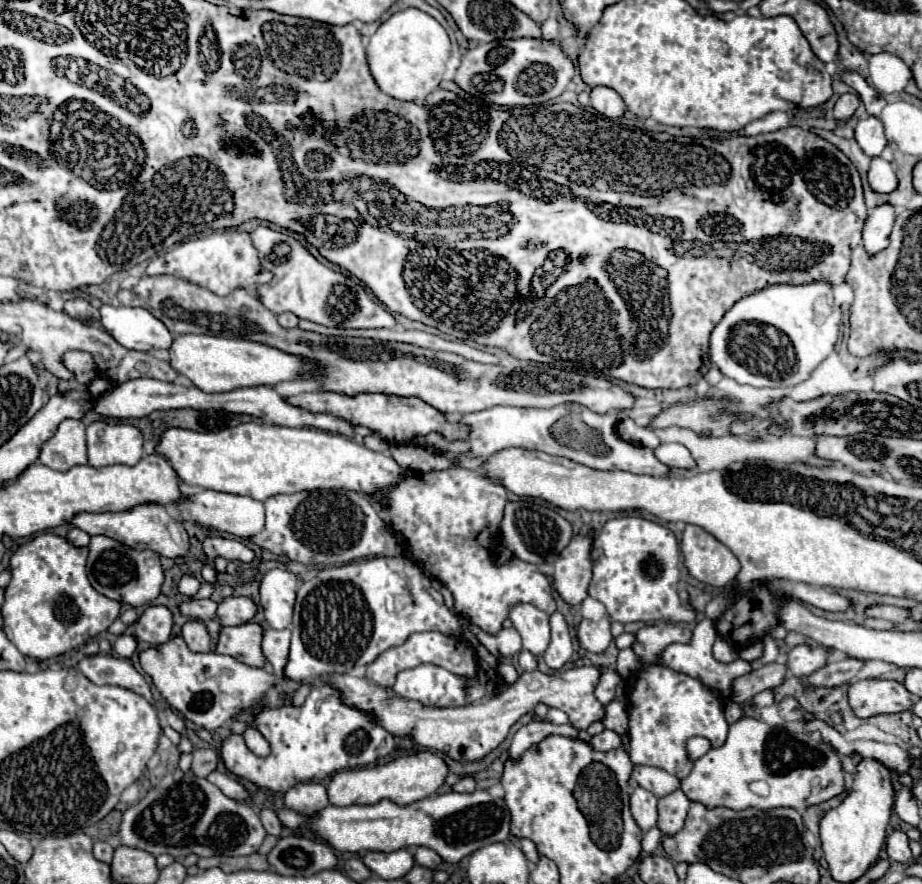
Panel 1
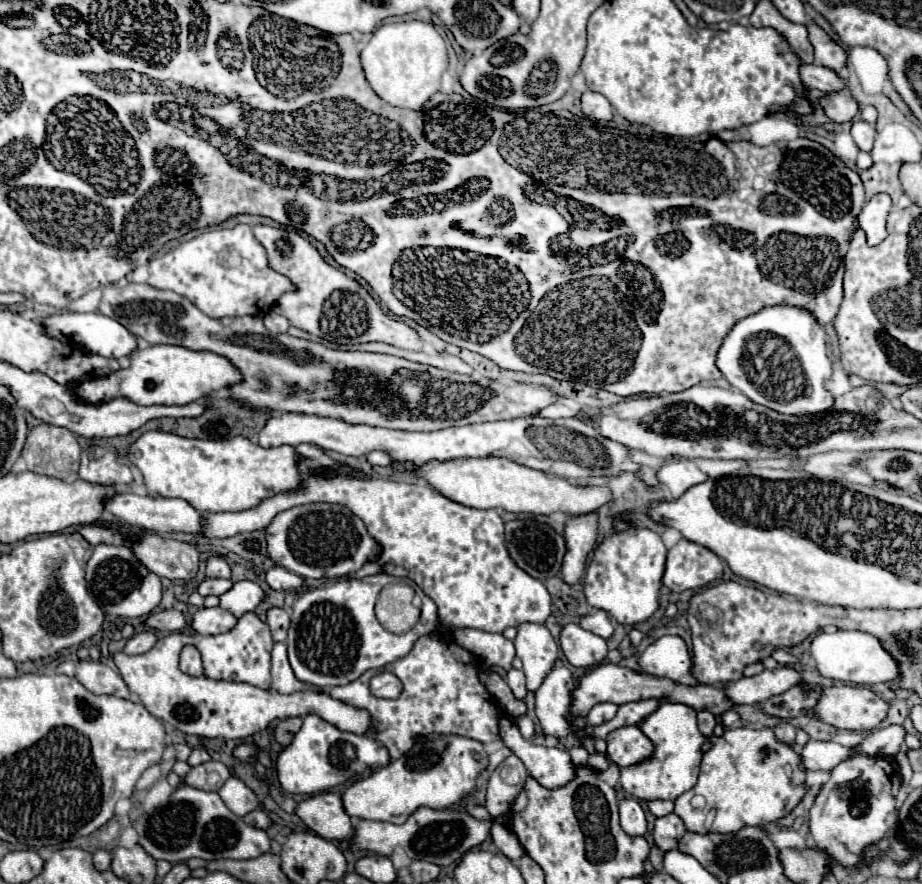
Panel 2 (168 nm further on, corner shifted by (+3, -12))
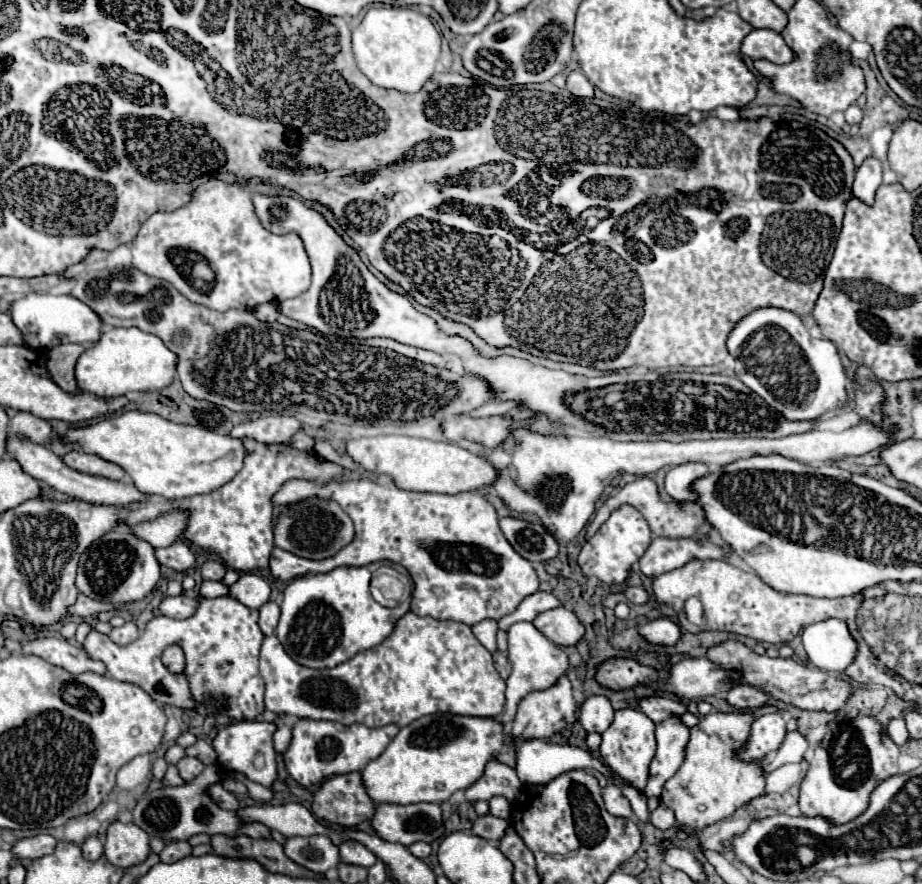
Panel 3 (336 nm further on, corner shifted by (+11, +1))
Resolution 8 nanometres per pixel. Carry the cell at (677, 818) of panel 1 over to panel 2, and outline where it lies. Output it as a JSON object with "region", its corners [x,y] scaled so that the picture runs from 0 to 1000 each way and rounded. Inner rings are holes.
{"region":[[[729,919],[729,921],[711,928],[709,950],[711,950],[714,959],[716,959],[718,964],[722,964],[722,962],[729,962],[729,959],[735,957],[735,950],[740,948],[742,941],[744,941],[742,930]]]}

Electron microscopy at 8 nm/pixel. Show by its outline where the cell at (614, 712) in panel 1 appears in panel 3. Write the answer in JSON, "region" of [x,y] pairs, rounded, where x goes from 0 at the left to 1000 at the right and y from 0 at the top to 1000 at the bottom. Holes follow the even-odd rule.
{"region":[[[672,802],[666,809],[664,820],[653,829],[653,843],[651,854],[653,861],[679,886],[683,886],[690,893],[698,893],[703,883],[703,865],[711,852],[711,836],[709,836],[709,818],[692,802]]]}

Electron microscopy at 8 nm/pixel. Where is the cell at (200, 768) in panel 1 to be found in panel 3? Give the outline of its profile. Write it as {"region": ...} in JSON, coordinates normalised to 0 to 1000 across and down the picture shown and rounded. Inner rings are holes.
{"region":[[[200,856],[200,859],[195,859],[195,861],[191,863],[191,868],[193,868],[193,872],[195,872],[195,879],[197,879],[200,883],[206,883],[206,881],[215,879],[215,877],[221,872],[223,865],[221,865],[217,859],[213,859],[213,856]]]}

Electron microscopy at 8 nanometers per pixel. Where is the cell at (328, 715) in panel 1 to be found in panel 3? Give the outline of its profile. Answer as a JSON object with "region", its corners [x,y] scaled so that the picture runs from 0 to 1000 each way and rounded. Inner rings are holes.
{"region":[[[323,813],[317,822],[317,838],[308,850],[308,865],[319,883],[330,890],[347,888],[351,881],[369,874],[393,872],[399,861],[408,859],[419,843],[432,829],[430,820],[416,820],[412,825],[403,825],[390,818],[380,822],[362,816],[343,816],[343,813]]]}

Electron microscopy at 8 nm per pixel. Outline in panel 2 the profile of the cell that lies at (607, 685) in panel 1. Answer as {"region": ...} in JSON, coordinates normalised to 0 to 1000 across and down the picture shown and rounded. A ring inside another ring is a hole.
{"region":[[[655,794],[655,796],[646,796],[640,805],[638,805],[638,819],[640,821],[651,821],[659,814],[664,814],[668,810],[668,803],[670,799],[668,796],[662,796],[662,794]]]}

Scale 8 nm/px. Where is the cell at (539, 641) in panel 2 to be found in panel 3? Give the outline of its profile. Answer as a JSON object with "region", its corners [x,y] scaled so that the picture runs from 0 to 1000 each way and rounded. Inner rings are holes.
{"region":[[[557,705],[551,712],[551,743],[555,750],[555,761],[549,768],[549,804],[540,811],[544,820],[555,818],[562,793],[579,779],[597,777],[607,764],[616,759],[616,741],[601,730],[588,714],[579,709],[579,705]]]}

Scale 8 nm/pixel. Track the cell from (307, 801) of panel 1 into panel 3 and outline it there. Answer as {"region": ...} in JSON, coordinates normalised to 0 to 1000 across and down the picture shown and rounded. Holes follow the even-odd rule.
{"region":[[[390,874],[358,879],[341,897],[336,915],[343,926],[373,938],[386,936],[406,922],[406,911],[393,890]]]}

